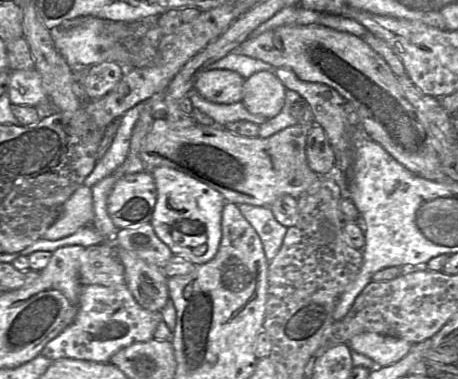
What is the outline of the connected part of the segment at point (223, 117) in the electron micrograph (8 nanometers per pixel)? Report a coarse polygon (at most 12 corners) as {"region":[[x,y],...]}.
{"region":[[195,89],[188,96],[193,108],[221,127],[240,120],[258,125],[268,120],[250,113],[241,101],[210,102]]}

